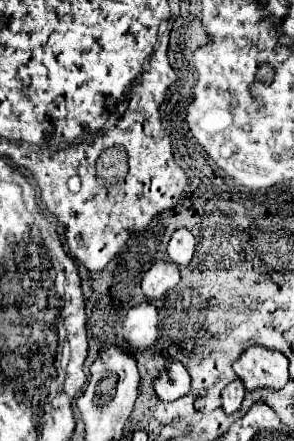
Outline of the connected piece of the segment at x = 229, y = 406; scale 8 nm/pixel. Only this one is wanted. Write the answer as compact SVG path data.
M237 379L231 381L231 383L223 389L223 393L221 393L221 397L223 397L223 411L225 411L227 415L239 411L241 401L243 401L243 395L245 395L245 385L243 385L241 381L237 381Z

